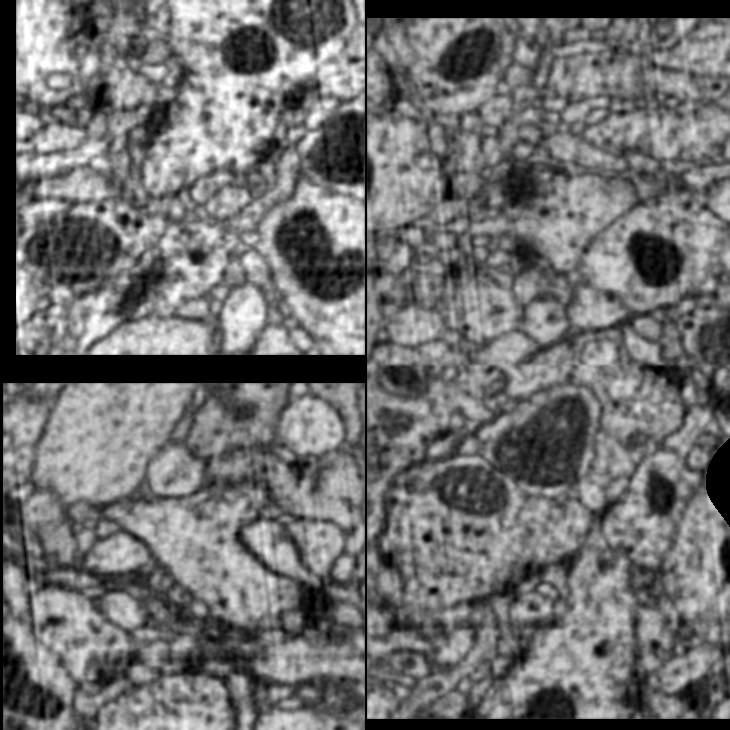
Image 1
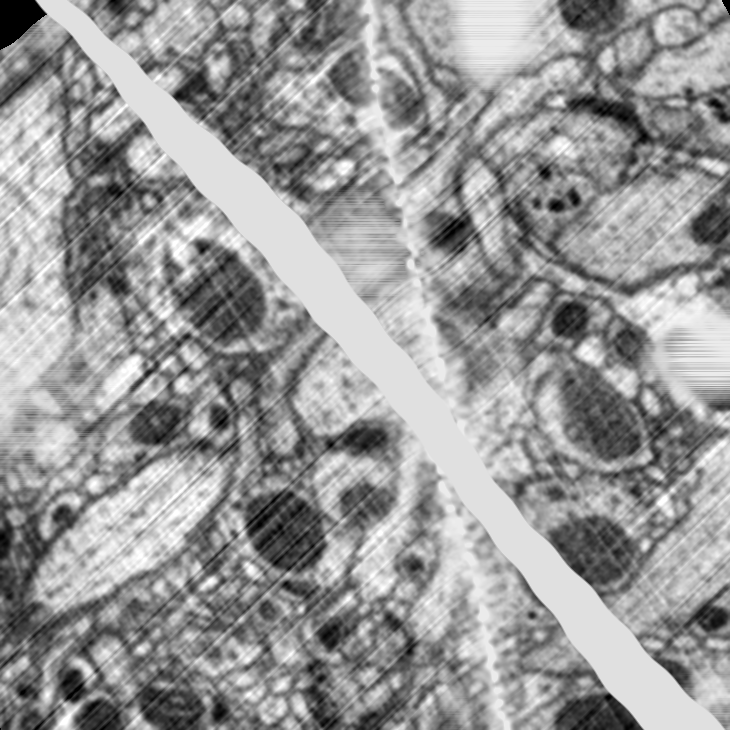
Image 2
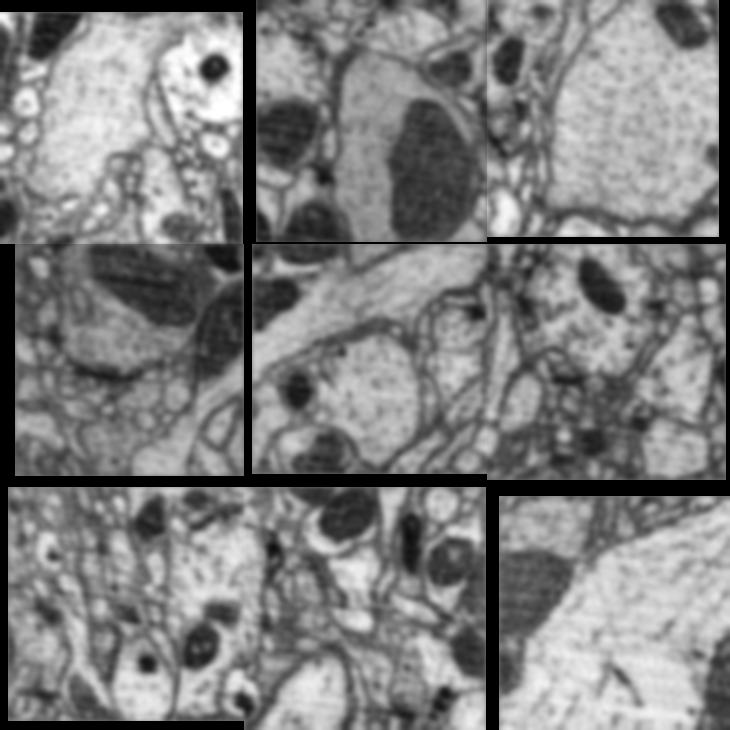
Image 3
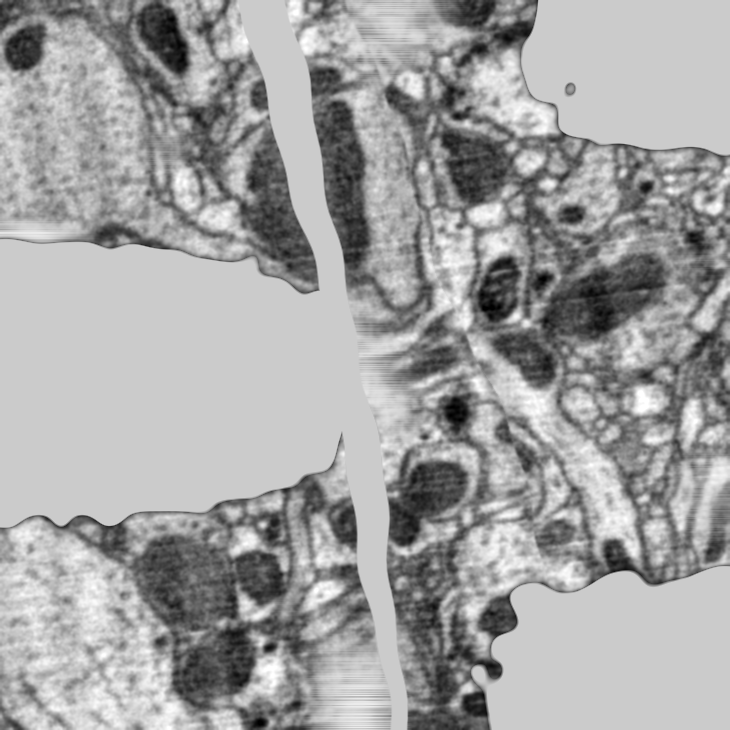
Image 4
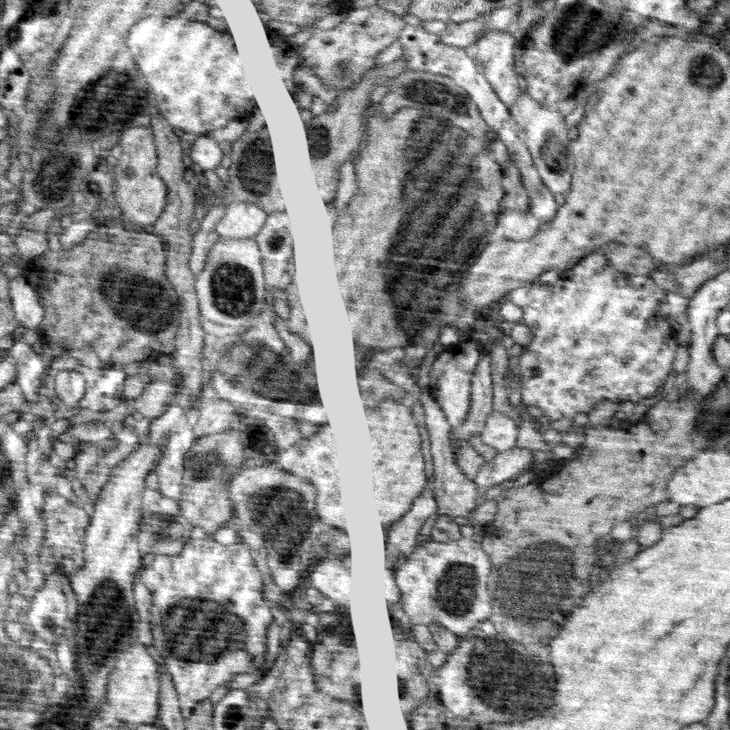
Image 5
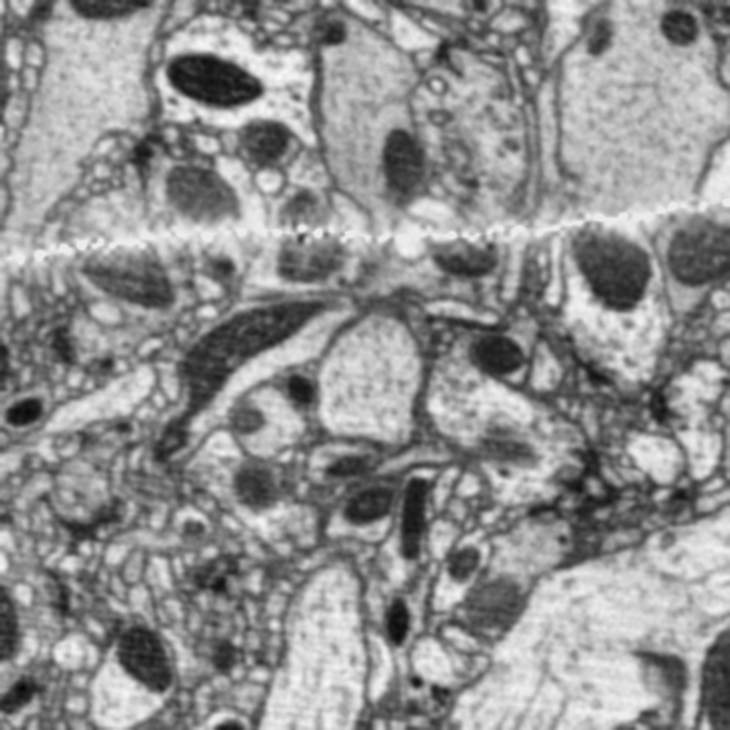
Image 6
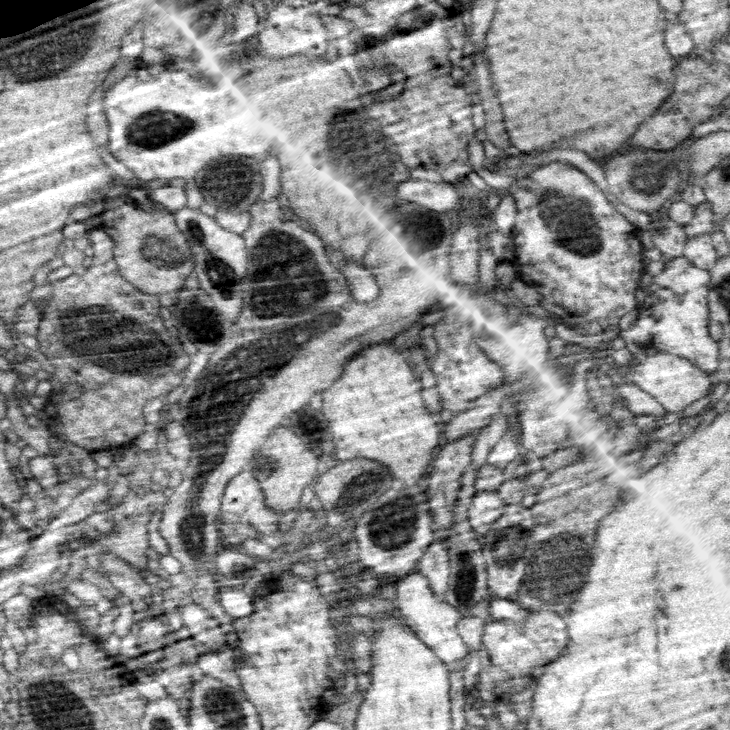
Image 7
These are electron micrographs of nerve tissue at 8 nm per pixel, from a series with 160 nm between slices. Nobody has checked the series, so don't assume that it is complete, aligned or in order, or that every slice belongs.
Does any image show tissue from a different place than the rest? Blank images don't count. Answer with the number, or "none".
1

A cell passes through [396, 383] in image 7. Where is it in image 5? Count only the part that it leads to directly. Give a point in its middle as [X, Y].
[383, 453]

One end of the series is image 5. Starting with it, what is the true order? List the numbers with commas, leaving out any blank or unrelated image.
5, 4, 3, 7, 6, 2

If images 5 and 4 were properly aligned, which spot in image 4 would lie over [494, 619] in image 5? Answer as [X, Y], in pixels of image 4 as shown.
[222, 613]

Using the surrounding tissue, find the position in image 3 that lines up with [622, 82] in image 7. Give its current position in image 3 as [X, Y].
[679, 143]

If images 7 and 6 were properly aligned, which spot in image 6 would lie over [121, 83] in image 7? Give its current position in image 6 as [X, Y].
[188, 24]

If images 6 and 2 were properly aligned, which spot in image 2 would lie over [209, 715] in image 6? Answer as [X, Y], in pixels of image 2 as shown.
[99, 668]

